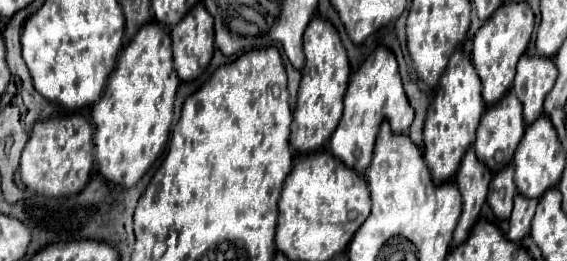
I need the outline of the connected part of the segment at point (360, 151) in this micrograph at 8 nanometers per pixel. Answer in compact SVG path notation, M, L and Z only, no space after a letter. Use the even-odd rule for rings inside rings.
M380 46L374 50L372 60L368 60L368 68L360 68L350 78L350 86L344 96L344 114L334 136L330 138L330 152L334 158L342 160L342 164L348 164L348 168L356 170L358 174L364 174L372 160L374 142L384 120L388 120L392 132L406 134L408 126L414 120L414 110L404 94L394 54L388 48Z

